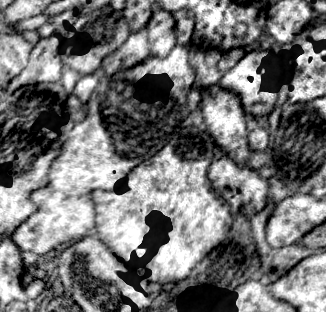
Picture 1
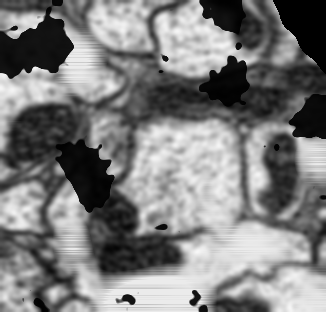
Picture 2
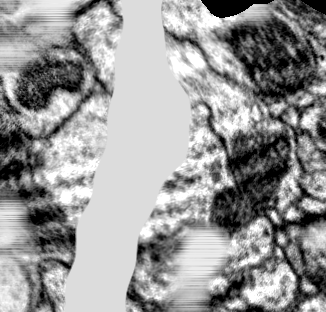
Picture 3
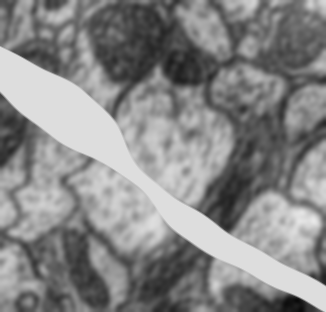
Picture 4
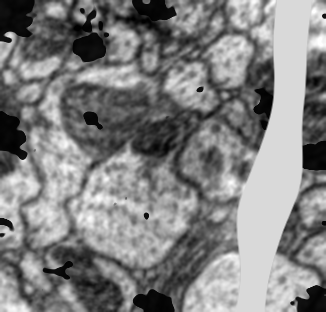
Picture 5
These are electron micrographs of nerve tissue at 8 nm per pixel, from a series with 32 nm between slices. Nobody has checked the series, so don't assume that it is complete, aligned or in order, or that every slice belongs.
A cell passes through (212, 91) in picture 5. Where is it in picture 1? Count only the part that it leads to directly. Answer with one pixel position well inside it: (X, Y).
(220, 108)

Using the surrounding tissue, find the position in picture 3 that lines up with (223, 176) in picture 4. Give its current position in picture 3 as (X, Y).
(50, 210)

